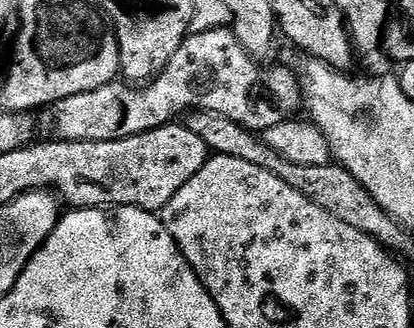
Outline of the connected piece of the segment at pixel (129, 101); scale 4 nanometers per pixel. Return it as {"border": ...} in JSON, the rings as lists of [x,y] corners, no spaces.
{"border":[[[229,26],[226,27],[214,27],[211,31],[198,31],[195,30],[193,33],[186,36],[186,40],[182,42],[180,45],[180,49],[176,49],[176,54],[172,56],[172,61],[168,61],[168,65],[163,69],[163,71],[156,76],[156,78],[150,80],[149,83],[145,85],[131,85],[126,81],[115,81],[113,83],[109,83],[108,85],[100,85],[100,89],[92,89],[88,93],[76,93],[76,97],[68,97],[64,101],[60,101],[59,103],[54,104],[52,108],[52,114],[54,114],[54,127],[58,130],[57,138],[62,141],[116,141],[117,139],[123,139],[124,137],[136,137],[140,133],[148,133],[152,129],[156,129],[157,127],[167,127],[168,124],[181,120],[183,116],[187,114],[189,111],[211,111],[212,113],[222,114],[226,118],[230,118],[232,121],[238,123],[242,127],[246,127],[247,130],[253,131],[255,133],[265,133],[268,129],[272,129],[272,125],[276,125],[277,123],[282,123],[285,119],[291,118],[295,114],[294,111],[297,107],[301,108],[303,106],[304,100],[302,98],[302,84],[295,72],[293,70],[289,71],[286,67],[266,67],[270,65],[263,65],[259,60],[252,58],[251,55],[244,49],[244,45],[240,43],[236,36],[234,36],[233,30]]]}

